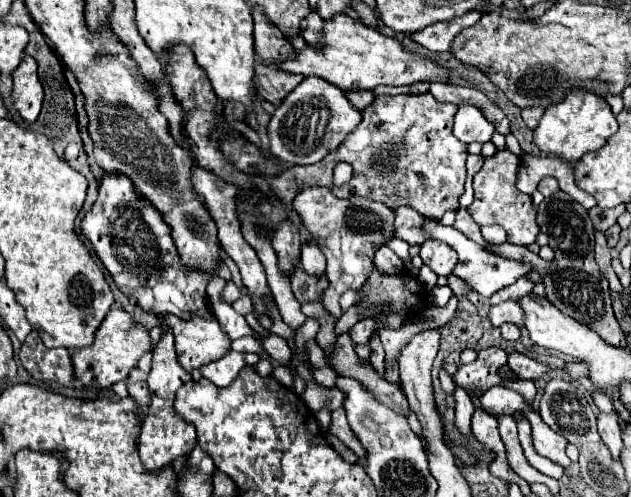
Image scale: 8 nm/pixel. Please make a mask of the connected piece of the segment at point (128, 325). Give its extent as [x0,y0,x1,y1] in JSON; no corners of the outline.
[72,305,152,389]

